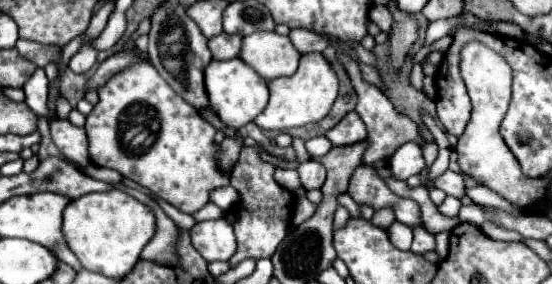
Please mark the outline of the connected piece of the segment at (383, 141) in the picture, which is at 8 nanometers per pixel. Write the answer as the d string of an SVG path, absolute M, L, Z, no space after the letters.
M339 52L339 58L343 58L343 64L347 66L347 72L351 74L351 80L355 82L355 90L357 90L357 94L359 94L357 112L359 112L359 116L361 116L361 120L365 122L367 132L369 132L369 136L367 136L367 142L369 142L369 144L367 144L367 148L365 148L365 152L363 152L363 164L387 162L387 160L395 154L395 150L401 148L401 146L407 144L407 142L415 142L415 144L423 146L427 140L421 136L417 124L415 124L413 120L409 120L407 116L401 116L377 86L363 82L357 62L349 60L349 56L345 56L345 54L341 54L341 52Z

